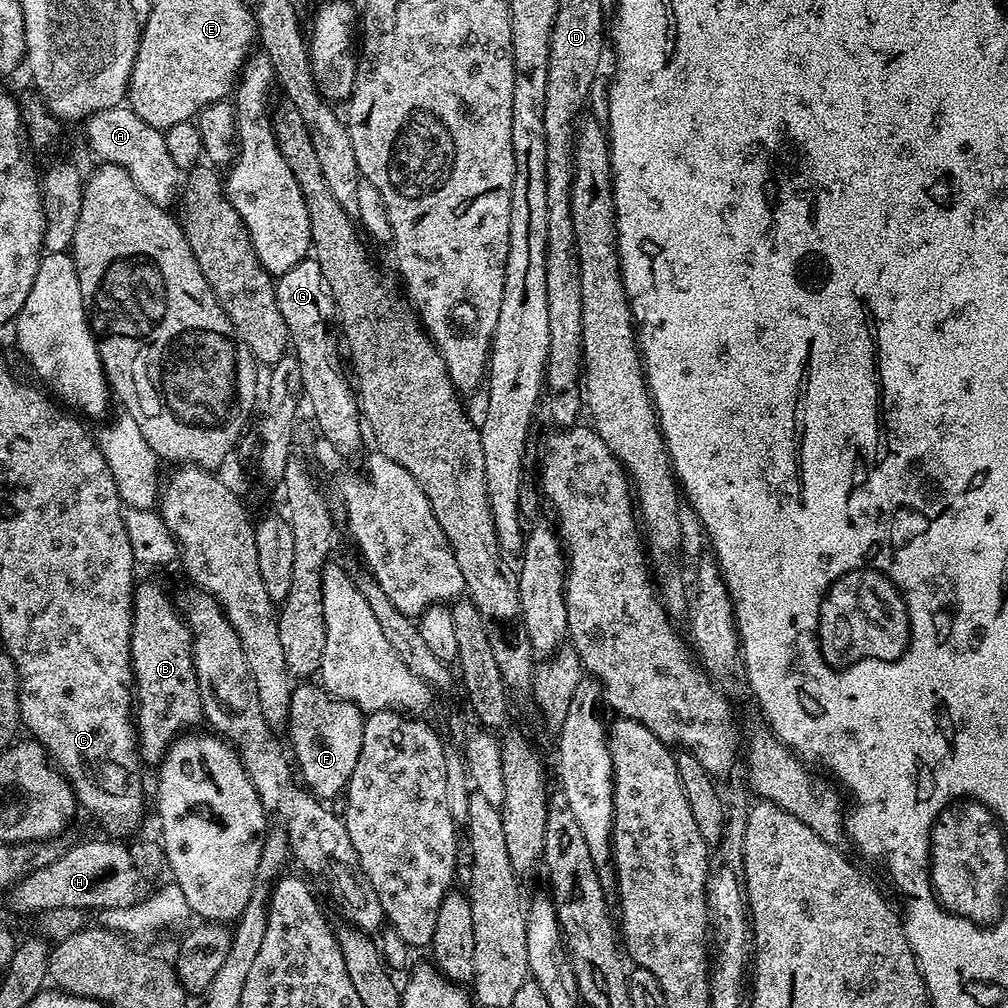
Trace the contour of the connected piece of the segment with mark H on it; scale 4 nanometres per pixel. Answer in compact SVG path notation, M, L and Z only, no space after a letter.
M114 838L88 840L71 845L64 856L45 868L34 869L10 888L6 898L16 912L41 914L58 907L87 910L129 908L139 903L149 880L162 868L164 857L159 843L136 842L131 847Z

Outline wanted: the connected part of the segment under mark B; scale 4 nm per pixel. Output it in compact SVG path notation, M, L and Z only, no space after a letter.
M156 580L135 585L132 594L132 675L134 677L134 723L138 733L140 758L145 765L159 765L172 741L197 727L204 715L204 698L196 677L193 656L194 637L187 619L172 605L170 597Z

